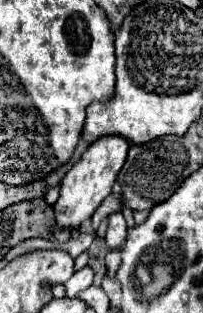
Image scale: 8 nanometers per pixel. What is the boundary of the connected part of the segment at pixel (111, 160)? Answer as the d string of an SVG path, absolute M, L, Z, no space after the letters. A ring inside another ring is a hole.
M102 137L102 141L96 141L86 149L80 161L62 179L60 197L54 205L56 227L78 229L86 219L94 215L98 205L112 193L112 185L118 177L118 171L124 165L126 155L128 155L128 145L126 141L122 141L122 137Z

